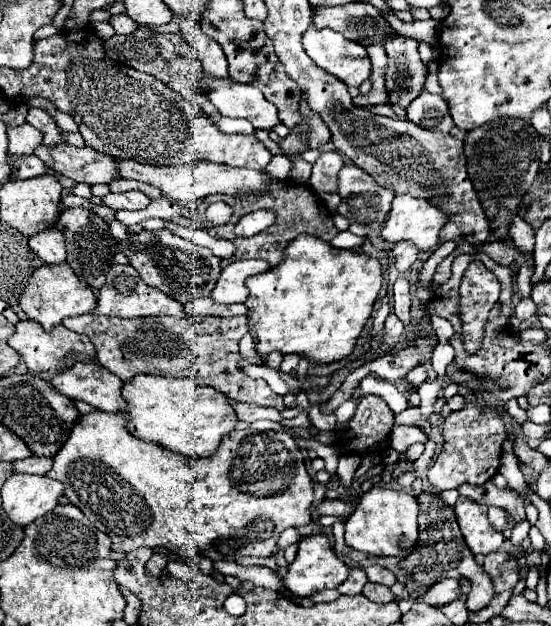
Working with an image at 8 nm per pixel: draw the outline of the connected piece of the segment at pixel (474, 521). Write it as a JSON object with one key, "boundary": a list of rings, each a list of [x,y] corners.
{"boundary":[[[459,497],[455,505],[455,515],[465,537],[467,547],[473,555],[487,555],[499,551],[505,543],[501,531],[495,531],[487,521],[487,505],[479,505],[471,499]]]}

